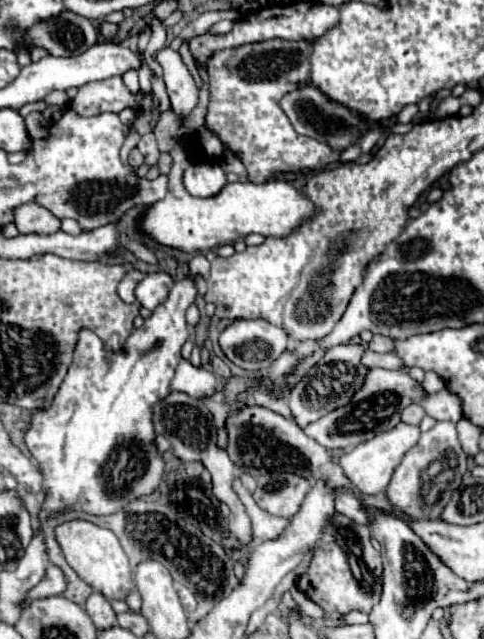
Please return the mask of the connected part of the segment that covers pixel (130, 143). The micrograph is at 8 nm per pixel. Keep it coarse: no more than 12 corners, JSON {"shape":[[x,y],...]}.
{"shape":[[129,133],[120,152],[121,160],[128,164],[128,151],[135,148],[141,136]]}

